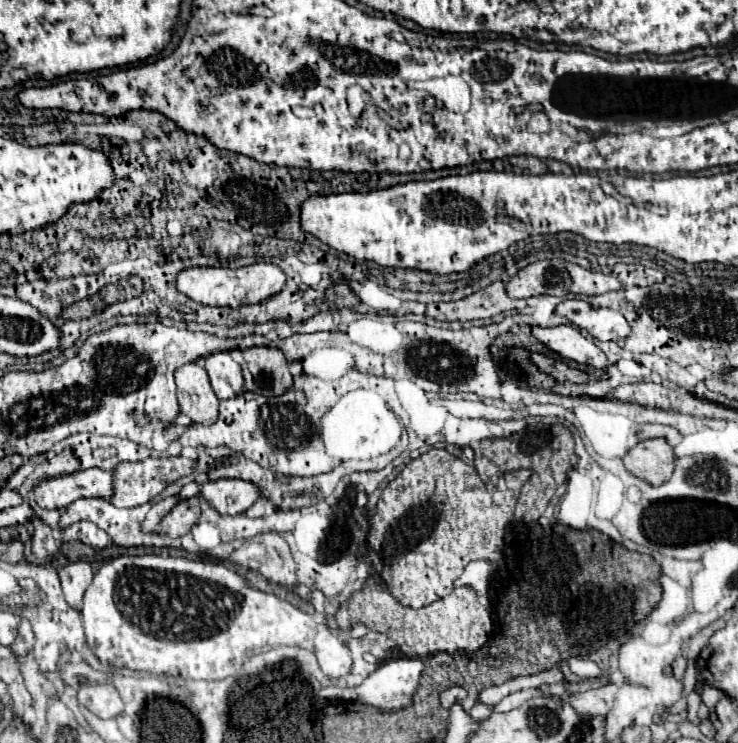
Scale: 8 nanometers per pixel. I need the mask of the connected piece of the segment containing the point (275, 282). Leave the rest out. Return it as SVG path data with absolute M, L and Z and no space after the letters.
M254 263L240 269L224 269L224 267L194 267L182 271L178 275L176 287L192 301L212 307L232 307L238 309L242 305L254 305L270 299L274 293L280 293L286 283L286 275L278 265L272 263Z

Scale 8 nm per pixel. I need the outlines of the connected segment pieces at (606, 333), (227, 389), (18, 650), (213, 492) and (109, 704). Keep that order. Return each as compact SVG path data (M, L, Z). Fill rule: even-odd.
M566 299L556 311L600 341L620 341L630 335L628 321L614 309L594 309L588 301Z
M214 353L204 359L212 389L218 399L232 399L244 393L244 379L240 365L228 353Z
M22 619L20 629L18 629L18 637L12 643L12 651L16 655L26 655L26 653L32 651L32 647L34 647L34 633L30 629L30 623L26 619Z
M218 479L200 485L200 499L220 515L240 515L258 497L258 489L242 479Z
M82 685L78 701L102 719L118 717L124 711L124 703L112 685Z

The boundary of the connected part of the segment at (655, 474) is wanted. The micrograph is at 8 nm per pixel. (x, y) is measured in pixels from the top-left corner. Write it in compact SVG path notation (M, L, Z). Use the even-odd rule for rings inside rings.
M648 439L632 447L624 457L624 467L650 485L662 485L672 477L674 453L664 439Z

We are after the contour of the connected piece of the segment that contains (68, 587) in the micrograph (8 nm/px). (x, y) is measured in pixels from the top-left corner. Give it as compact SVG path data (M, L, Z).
M86 561L70 563L64 569L60 569L58 575L60 575L60 581L62 581L62 591L64 591L66 603L72 609L80 611L84 591L88 589L88 585L90 585L90 581L94 577L90 563L86 563Z

